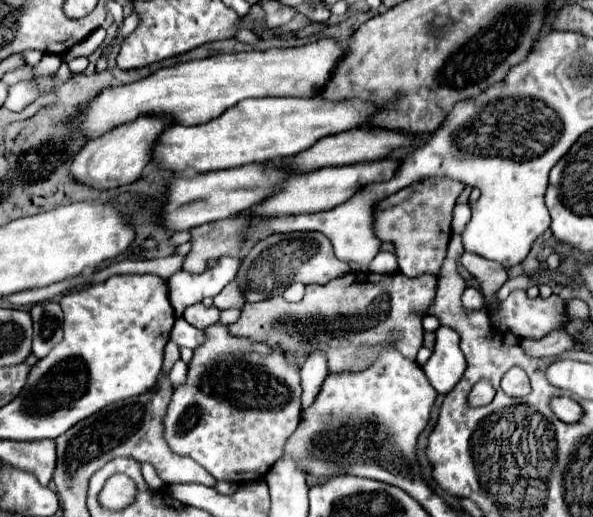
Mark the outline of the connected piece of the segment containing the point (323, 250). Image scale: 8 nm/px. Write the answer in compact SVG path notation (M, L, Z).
M288 232L288 234L272 234L256 242L256 246L242 260L236 280L246 302L260 302L272 296L280 296L284 288L290 286L292 282L326 284L344 274L346 274L346 262L334 256L334 248L324 234Z

